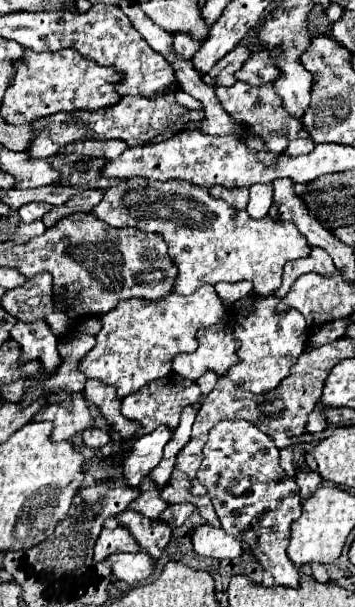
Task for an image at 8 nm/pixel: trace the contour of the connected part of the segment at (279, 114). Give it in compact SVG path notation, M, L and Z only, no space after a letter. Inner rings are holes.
M236 82L230 88L226 88L226 86L212 86L212 88L214 88L214 94L220 100L222 108L236 120L246 122L266 142L266 150L280 154L288 146L290 138L308 138L302 124L296 124L296 120L290 114L286 114L286 110L280 106L282 102L278 100L278 94L274 94L272 84L250 86L244 82Z

